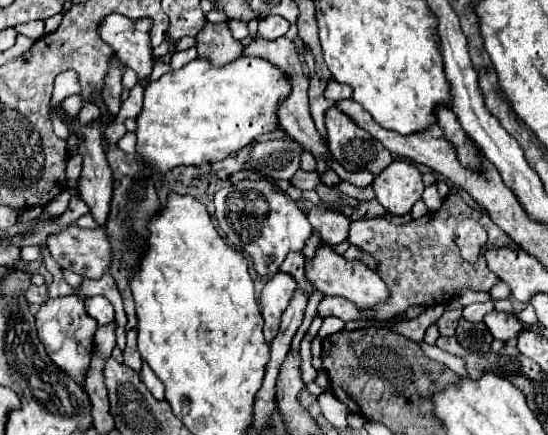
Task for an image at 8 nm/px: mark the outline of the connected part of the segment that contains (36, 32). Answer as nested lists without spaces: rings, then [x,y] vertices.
[[[34,20],[16,26],[17,34],[24,34],[33,40],[38,40],[44,36],[44,22],[42,20]]]

